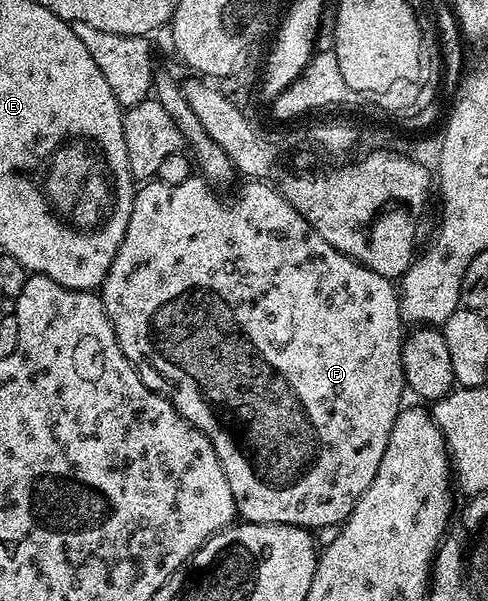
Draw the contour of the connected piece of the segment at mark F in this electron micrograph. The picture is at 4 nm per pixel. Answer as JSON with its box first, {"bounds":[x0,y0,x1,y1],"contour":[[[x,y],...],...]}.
{"bounds":[98,177,406,529],"contour":[[[199,177],[182,181],[182,185],[166,185],[159,181],[145,182],[136,192],[136,200],[130,213],[130,225],[126,227],[126,237],[122,237],[122,245],[110,265],[108,275],[99,288],[98,294],[100,300],[104,303],[106,313],[110,317],[122,353],[132,362],[134,369],[142,377],[144,384],[152,391],[156,391],[162,397],[170,400],[174,405],[174,409],[178,409],[180,416],[186,421],[190,421],[190,425],[197,427],[208,438],[210,445],[214,445],[214,453],[218,453],[218,461],[222,461],[222,473],[226,473],[226,481],[230,481],[230,493],[234,493],[236,510],[243,522],[298,525],[309,529],[336,527],[343,524],[344,520],[350,517],[350,513],[354,509],[354,505],[358,505],[362,493],[366,493],[366,489],[370,489],[370,481],[374,481],[374,473],[378,473],[378,465],[382,462],[382,453],[386,453],[386,441],[390,441],[390,429],[394,429],[394,421],[398,417],[400,410],[402,410],[402,404],[405,402],[403,399],[404,395],[406,396],[406,384],[404,381],[402,352],[404,352],[406,324],[400,317],[398,287],[393,280],[374,273],[368,267],[363,267],[362,264],[356,262],[355,259],[336,251],[334,245],[330,245],[326,241],[326,237],[322,237],[313,229],[310,221],[306,221],[306,217],[302,217],[302,213],[298,213],[298,209],[294,209],[294,205],[290,205],[290,201],[286,201],[280,196],[280,192],[275,186],[267,187],[267,182],[264,181],[248,181],[245,184],[245,187],[240,191],[240,195],[234,196],[229,203],[223,203],[216,196],[219,194],[212,186],[205,179]]]}

